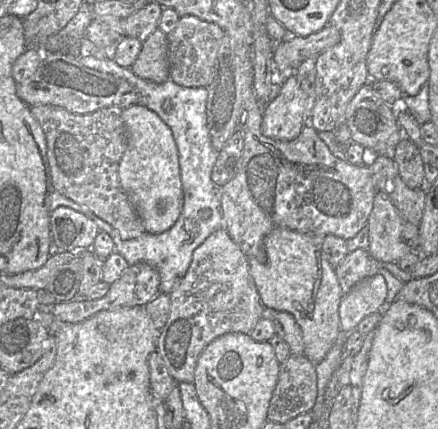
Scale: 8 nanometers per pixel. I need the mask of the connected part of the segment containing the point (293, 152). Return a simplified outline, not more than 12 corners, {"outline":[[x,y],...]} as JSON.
{"outline":[[253,91],[223,228],[268,260],[279,227],[317,245],[353,238],[377,192],[312,125],[263,135]]}

